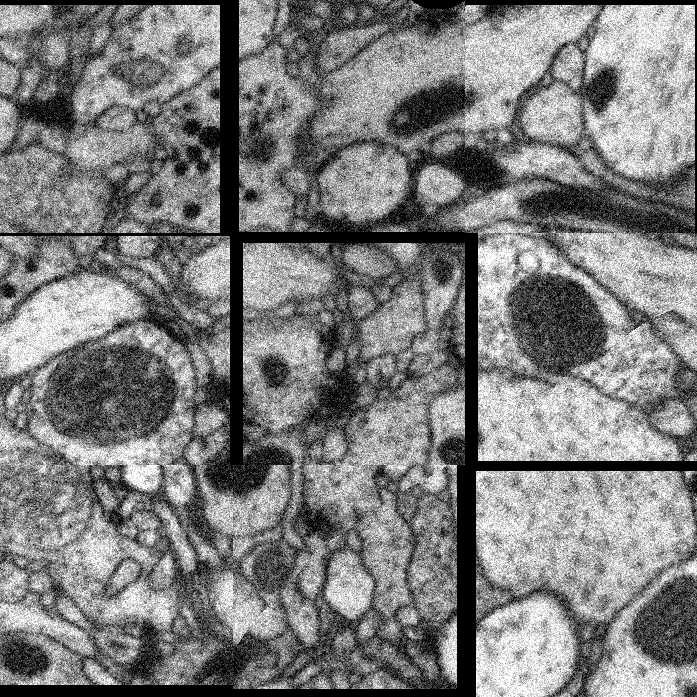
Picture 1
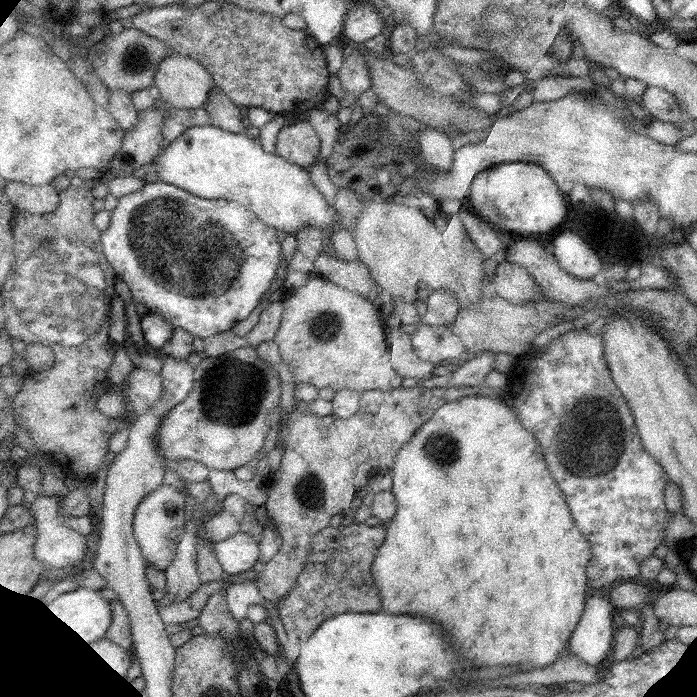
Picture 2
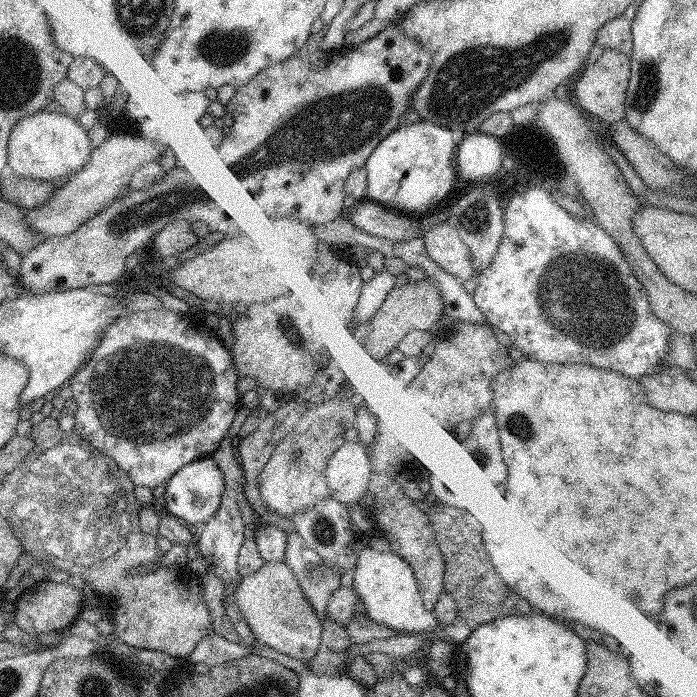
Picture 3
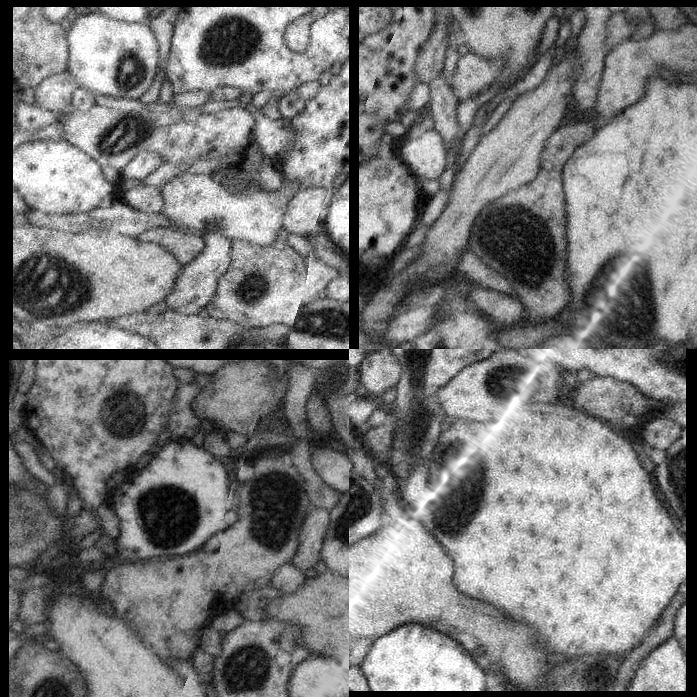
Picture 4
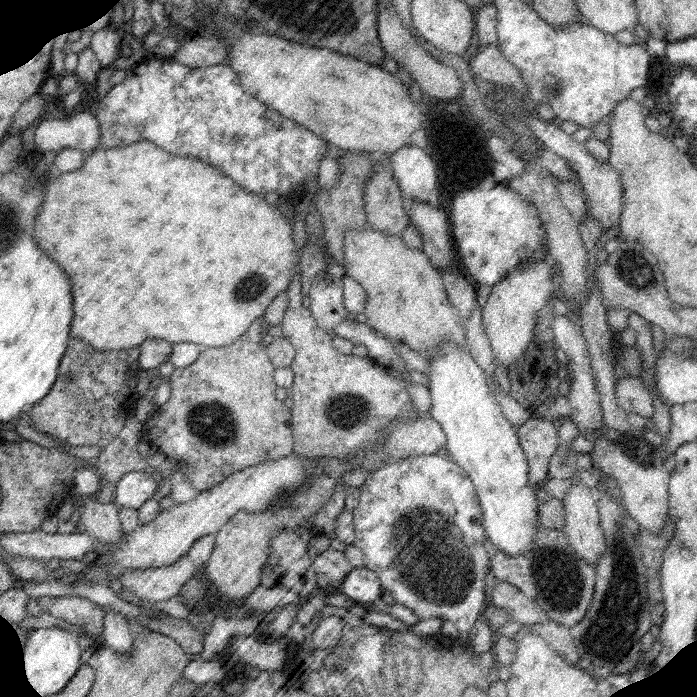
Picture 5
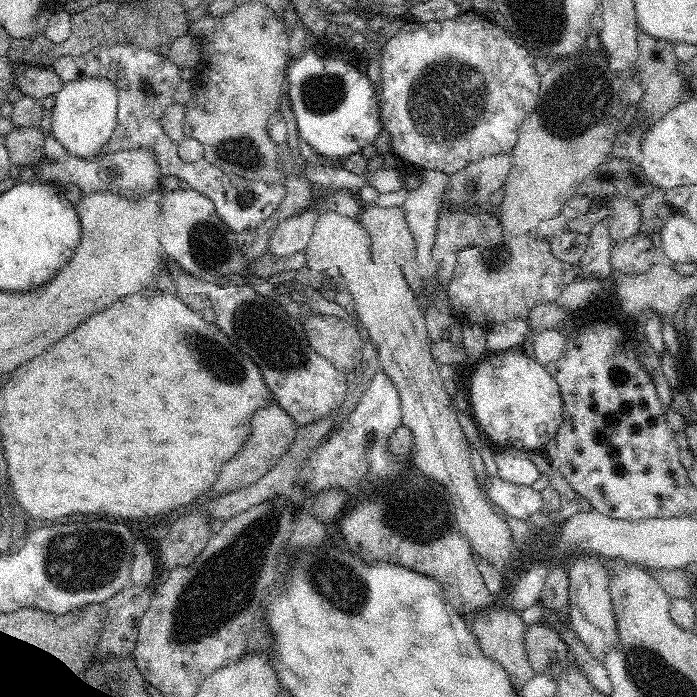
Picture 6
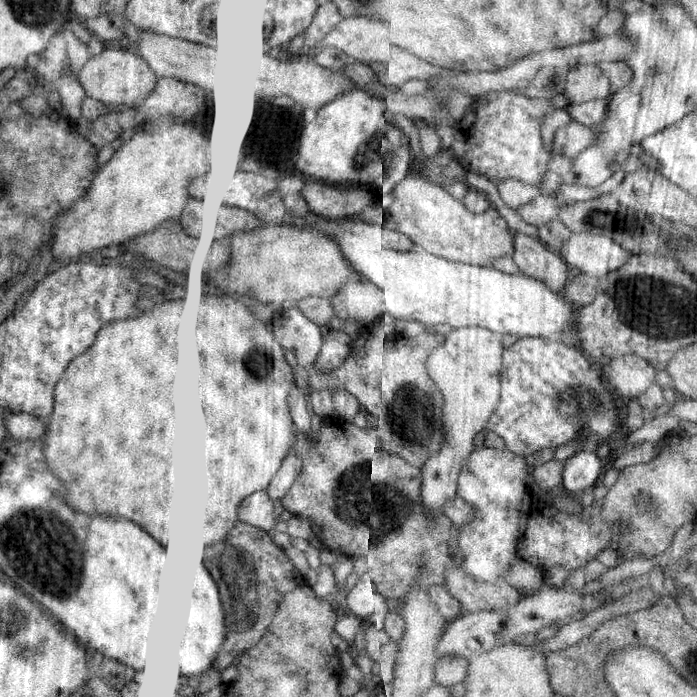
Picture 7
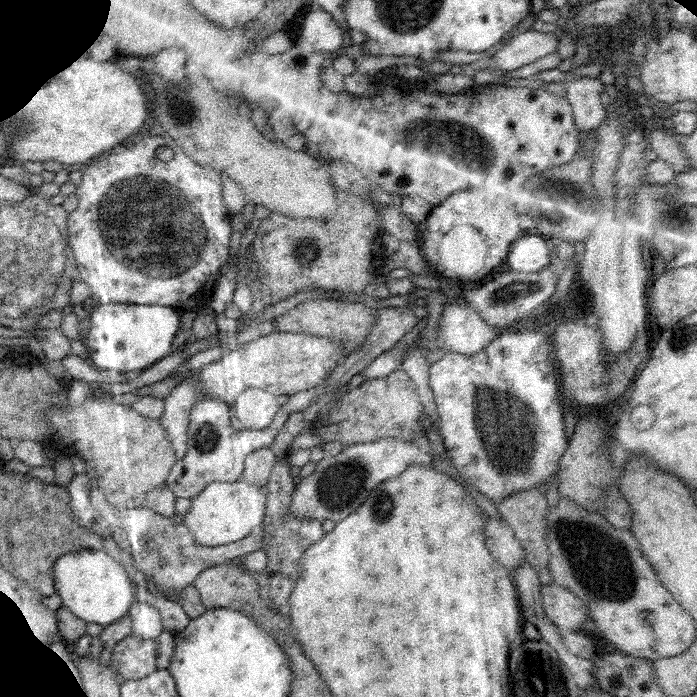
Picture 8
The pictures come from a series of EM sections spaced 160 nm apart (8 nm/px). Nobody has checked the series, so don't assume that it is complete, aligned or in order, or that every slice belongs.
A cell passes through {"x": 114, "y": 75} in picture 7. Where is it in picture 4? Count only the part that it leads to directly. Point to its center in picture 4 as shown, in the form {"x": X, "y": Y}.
{"x": 631, "y": 62}

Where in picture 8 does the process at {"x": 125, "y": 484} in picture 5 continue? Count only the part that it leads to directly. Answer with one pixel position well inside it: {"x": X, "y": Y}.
{"x": 226, "y": 513}

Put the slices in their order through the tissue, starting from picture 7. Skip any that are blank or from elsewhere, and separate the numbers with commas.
7, 5, 2, 1, 3, 8, 6, 4

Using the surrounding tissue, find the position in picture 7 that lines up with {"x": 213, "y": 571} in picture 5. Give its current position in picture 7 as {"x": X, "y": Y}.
{"x": 472, "y": 596}

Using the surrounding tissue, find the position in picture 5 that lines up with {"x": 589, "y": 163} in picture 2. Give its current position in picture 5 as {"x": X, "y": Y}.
{"x": 520, "y": 168}

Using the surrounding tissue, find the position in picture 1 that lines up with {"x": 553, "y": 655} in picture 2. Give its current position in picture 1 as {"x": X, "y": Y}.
{"x": 687, "y": 521}

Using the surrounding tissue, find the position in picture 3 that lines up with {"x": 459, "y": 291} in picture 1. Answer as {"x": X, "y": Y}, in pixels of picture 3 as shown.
{"x": 505, "y": 261}

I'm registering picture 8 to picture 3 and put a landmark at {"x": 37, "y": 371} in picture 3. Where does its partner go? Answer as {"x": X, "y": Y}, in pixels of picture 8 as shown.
{"x": 77, "y": 139}

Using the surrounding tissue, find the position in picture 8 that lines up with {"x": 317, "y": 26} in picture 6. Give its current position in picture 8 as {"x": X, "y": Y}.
{"x": 58, "y": 344}

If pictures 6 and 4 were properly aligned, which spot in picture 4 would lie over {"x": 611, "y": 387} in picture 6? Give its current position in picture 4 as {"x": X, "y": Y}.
{"x": 313, "y": 141}

